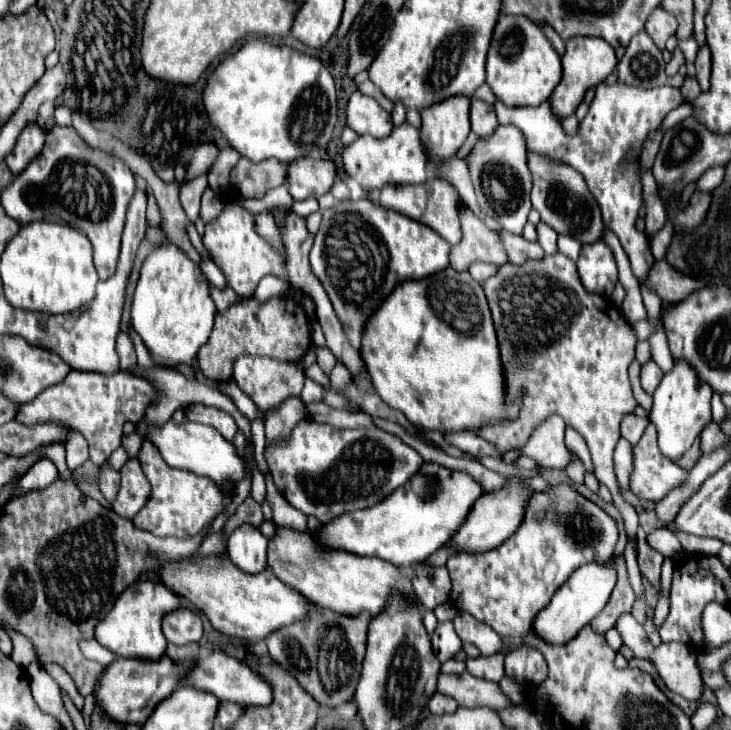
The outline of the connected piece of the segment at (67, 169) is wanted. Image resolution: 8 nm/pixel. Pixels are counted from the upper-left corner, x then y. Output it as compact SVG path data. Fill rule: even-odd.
M55 126L47 132L47 142L41 154L13 180L9 188L1 194L1 206L5 212L15 218L19 224L33 220L49 220L49 222L67 222L69 226L81 230L93 244L95 268L101 280L113 276L121 246L121 232L125 226L125 214L129 200L135 192L133 172L127 164L115 156L103 154L103 170L99 164L99 172L109 182L109 192L95 192L93 176L79 176L81 164L91 164L91 154L99 150L89 148L73 128Z

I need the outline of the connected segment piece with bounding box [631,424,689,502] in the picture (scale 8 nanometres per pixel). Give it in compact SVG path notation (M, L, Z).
M649 424L645 434L633 448L635 466L631 474L631 492L649 502L663 500L673 488L679 488L689 476L687 468L677 466L665 458L655 444L655 428Z

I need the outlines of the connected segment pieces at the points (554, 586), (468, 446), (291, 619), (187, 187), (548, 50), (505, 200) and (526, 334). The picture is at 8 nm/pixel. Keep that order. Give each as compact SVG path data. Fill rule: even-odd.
M551 484L545 492L533 492L529 498L529 506L525 508L525 520L517 528L509 540L505 540L501 546L485 552L485 554L457 554L447 560L447 570L451 574L453 590L451 590L451 602L463 610L475 616L477 620L491 626L503 640L505 650L483 658L477 656L473 660L467 660L467 672L471 672L477 678L485 678L491 682L499 682L503 676L503 660L511 650L517 650L525 644L525 636L531 632L531 622L537 616L539 610L543 610L553 594L561 588L561 584L583 564L595 562L595 564L607 564L611 562L615 554L615 544L619 540L617 522L601 510L595 502L587 500L583 494L579 494L571 484Z
M459 432L459 434L445 434L445 440L451 444L451 446L457 446L461 448L463 452L469 452L469 454L475 454L479 458L501 458L501 454L493 448L493 446L487 446L485 440L481 440L477 434L473 432Z
M207 556L189 564L165 564L161 566L159 576L165 586L195 604L209 618L213 628L231 638L265 640L277 628L309 620L311 612L317 610L317 606L307 600L307 596L301 596L287 584L281 584L281 580L277 580L277 576L273 576L269 568L259 574L245 574L229 560L217 560L213 556Z
M201 174L195 180L179 186L181 206L191 222L195 222L199 216L199 200L201 200L201 194L205 188L207 188L207 174Z
M501 14L487 54L487 84L507 106L537 106L549 98L563 74L561 56L543 34L541 26L527 16Z
M497 126L491 136L477 140L475 148L465 160L481 212L501 222L503 230L521 234L531 208L531 178L527 170L527 148L521 132L515 126Z
M561 252L541 260L529 260L523 266L503 264L495 276L483 282L483 288L499 336L509 394L517 396L523 390L523 402L517 420L487 426L477 434L493 442L501 452L507 452L527 444L533 430L555 414L561 416L567 426L577 430L591 450L595 478L607 484L615 506L623 514L629 538L623 556L631 586L637 598L641 598L643 586L635 558L639 528L637 512L621 498L613 474L613 448L621 438L619 422L623 414L637 408L627 376L627 366L635 358L637 344L631 326L609 298L589 294L581 286L575 262Z

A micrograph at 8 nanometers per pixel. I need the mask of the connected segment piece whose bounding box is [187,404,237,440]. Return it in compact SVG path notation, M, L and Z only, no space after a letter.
M197 404L195 408L189 408L189 412L187 412L187 420L209 424L209 426L217 428L227 440L233 440L235 434L237 434L235 420L233 420L227 412L223 412L223 410L219 410L219 408L213 408L213 406Z

